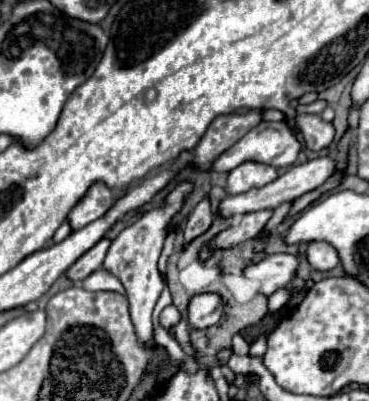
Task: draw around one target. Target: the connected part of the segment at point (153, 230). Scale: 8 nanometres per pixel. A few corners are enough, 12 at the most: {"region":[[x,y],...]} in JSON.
{"region":[[189,183],[111,243],[103,267],[127,289],[141,345],[153,339],[151,313],[163,279],[165,233]]}

